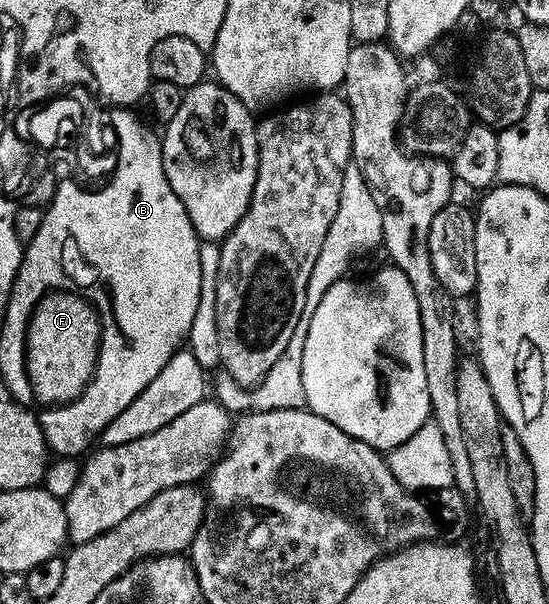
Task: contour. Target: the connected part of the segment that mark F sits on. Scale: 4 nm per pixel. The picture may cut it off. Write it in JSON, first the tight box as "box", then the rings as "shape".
{"box":[25,290,103,406],"shape":[[[69,290],[46,295],[36,305],[38,308],[29,324],[29,353],[25,356],[25,368],[29,371],[34,398],[41,404],[49,404],[45,406],[75,403],[97,375],[97,360],[103,347],[103,320],[81,296],[84,295]]]}

